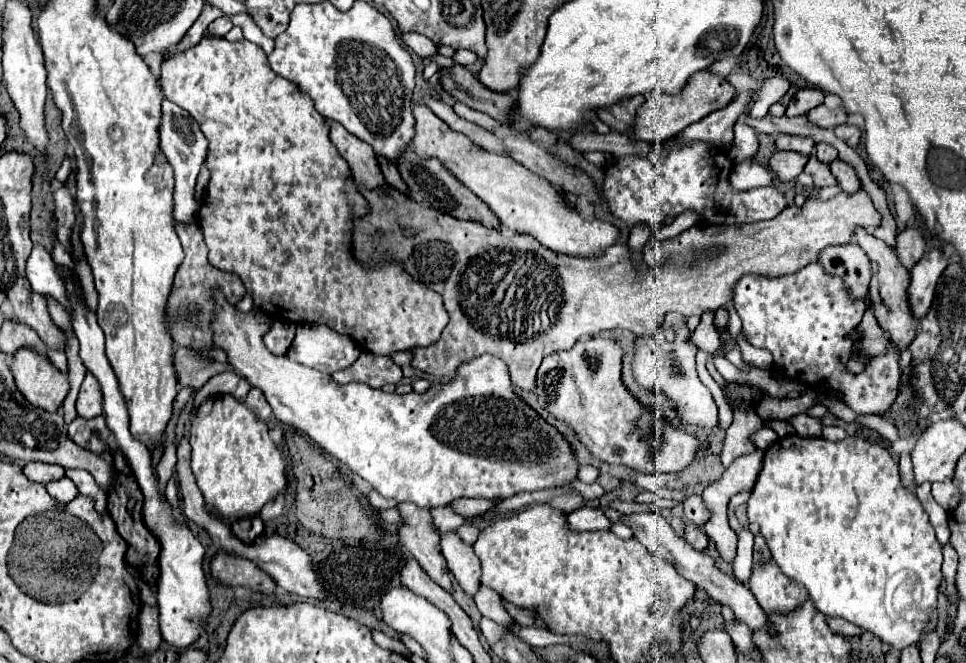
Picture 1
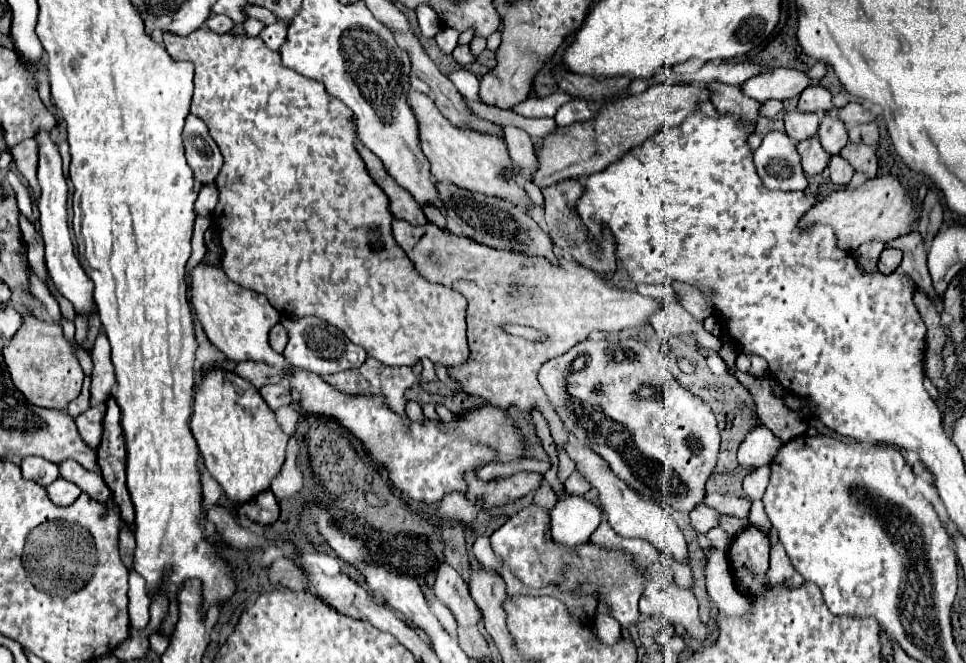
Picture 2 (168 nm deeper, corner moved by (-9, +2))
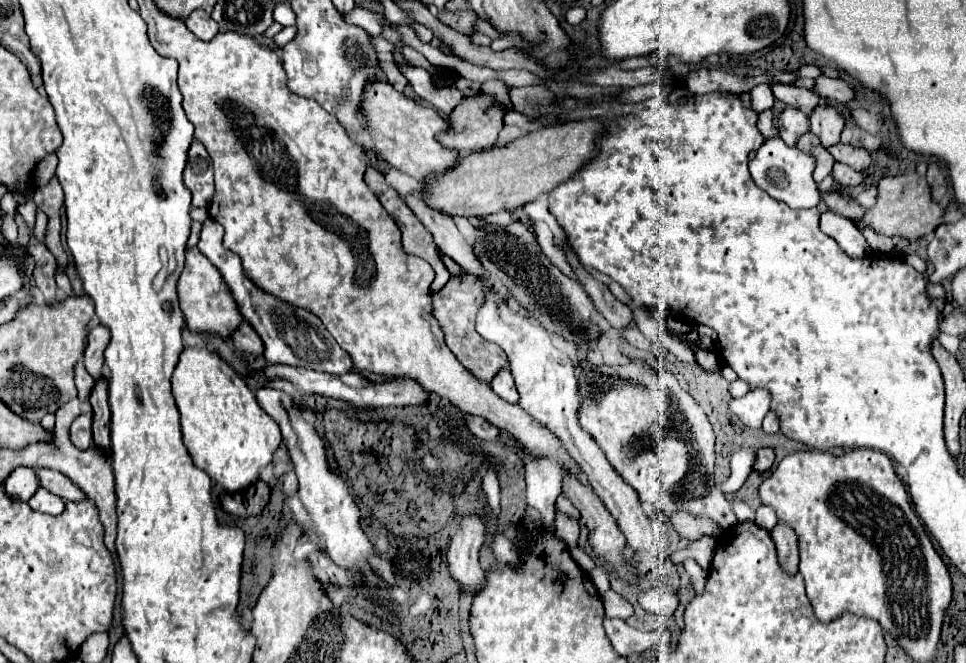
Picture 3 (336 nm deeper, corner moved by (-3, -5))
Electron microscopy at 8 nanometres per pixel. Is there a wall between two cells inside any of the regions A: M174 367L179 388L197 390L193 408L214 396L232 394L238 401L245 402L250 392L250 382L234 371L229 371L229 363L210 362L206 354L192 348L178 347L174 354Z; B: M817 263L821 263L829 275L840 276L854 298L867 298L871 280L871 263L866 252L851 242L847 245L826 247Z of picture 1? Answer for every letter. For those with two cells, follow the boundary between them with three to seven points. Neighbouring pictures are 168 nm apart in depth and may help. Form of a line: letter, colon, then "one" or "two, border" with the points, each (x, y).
A: two, border (228, 371), (225, 370), (214, 374), (197, 391)
B: one

